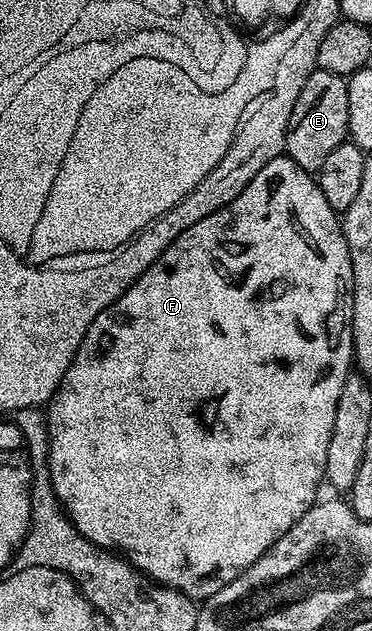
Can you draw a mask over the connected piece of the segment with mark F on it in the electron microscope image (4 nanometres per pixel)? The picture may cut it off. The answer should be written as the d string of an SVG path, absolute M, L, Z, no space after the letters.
M285 156L276 160L268 160L268 164L264 164L264 168L260 168L260 172L256 172L256 176L252 176L248 188L244 188L244 192L240 192L230 202L225 203L224 208L212 212L212 216L204 216L204 220L192 224L192 228L184 228L184 232L180 232L180 236L176 236L176 240L172 240L170 247L129 286L124 292L124 296L117 298L108 308L104 308L104 312L100 312L100 316L96 316L96 320L92 320L68 372L64 372L53 398L48 403L48 409L45 411L46 428L50 432L48 465L52 488L54 495L62 503L63 510L70 517L76 529L85 538L92 540L92 544L124 556L131 566L141 570L147 578L157 582L158 585L170 586L173 590L179 590L180 593L195 600L210 598L216 592L220 592L220 588L232 584L232 580L236 580L236 576L243 574L252 564L256 564L256 560L260 560L260 556L264 556L268 552L268 548L272 548L272 544L276 544L276 540L280 540L280 536L284 536L284 532L288 532L288 528L292 528L292 524L296 524L296 520L300 520L300 516L304 516L304 512L308 512L308 508L312 508L315 502L319 501L318 489L324 486L325 460L328 457L328 442L332 437L332 426L336 419L336 404L340 399L340 392L344 389L346 378L352 373L354 360L354 345L352 344L353 287L352 260L348 252L348 240L344 240L339 211L334 210L332 204L328 204L328 200L324 200L324 192L320 192L317 177L311 171L300 168L300 164L296 164Z

